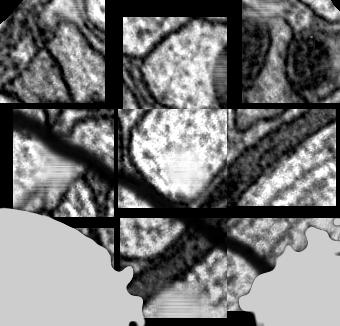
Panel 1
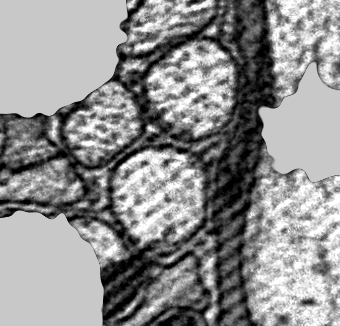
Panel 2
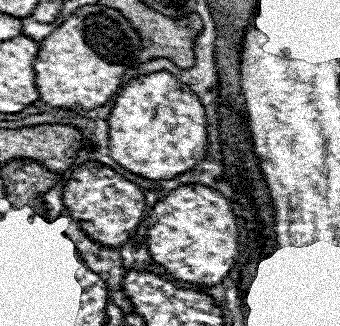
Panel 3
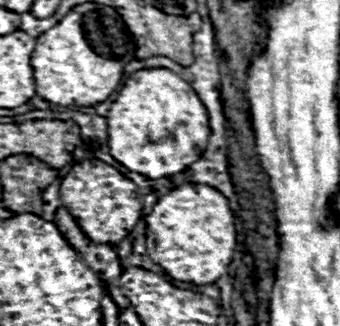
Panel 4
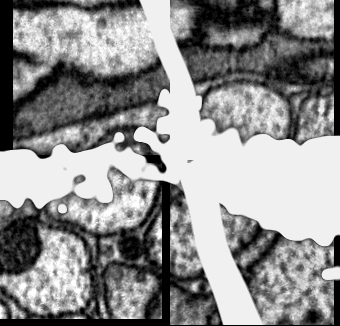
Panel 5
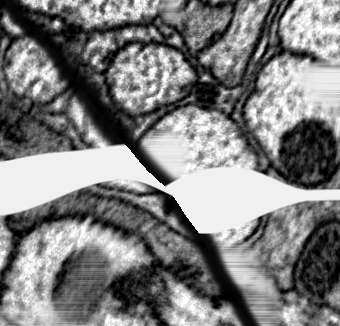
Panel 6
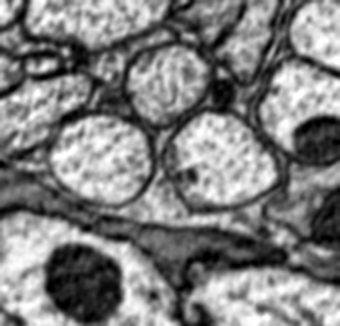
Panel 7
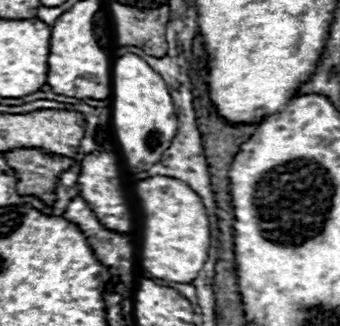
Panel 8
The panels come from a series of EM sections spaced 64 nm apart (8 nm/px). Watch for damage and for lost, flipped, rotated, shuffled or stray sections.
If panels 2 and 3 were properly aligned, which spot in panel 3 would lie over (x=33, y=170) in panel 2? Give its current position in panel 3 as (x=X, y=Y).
(x=34, y=161)

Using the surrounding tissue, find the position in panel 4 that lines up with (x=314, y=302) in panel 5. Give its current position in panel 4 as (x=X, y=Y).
(x=5, y=271)

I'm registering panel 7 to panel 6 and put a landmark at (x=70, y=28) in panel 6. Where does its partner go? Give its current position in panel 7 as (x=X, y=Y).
(x=78, y=53)

